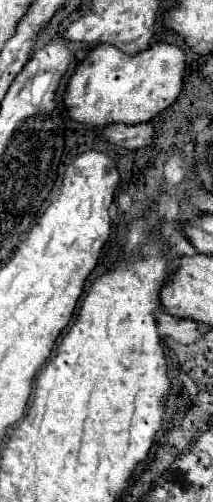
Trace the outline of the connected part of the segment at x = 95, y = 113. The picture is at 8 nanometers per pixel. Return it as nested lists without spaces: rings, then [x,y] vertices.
[[[158,42],[138,54],[126,54],[112,44],[98,44],[94,50],[90,50],[86,62],[82,62],[72,74],[68,82],[68,92],[64,96],[64,104],[68,108],[68,116],[76,122],[92,126],[106,126],[112,122],[142,124],[152,120],[158,112],[168,108],[178,98],[184,86],[184,74],[186,74],[186,52],[178,44]]]

